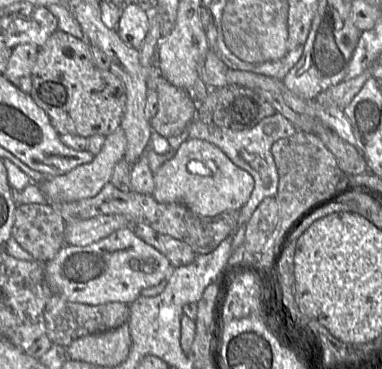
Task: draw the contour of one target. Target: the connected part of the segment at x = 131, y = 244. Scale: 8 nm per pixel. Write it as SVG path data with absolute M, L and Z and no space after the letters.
M131 225L87 246L64 245L51 260L44 263L45 280L51 294L88 305L109 302L130 305L142 290L167 280L171 270L168 259L138 238Z

